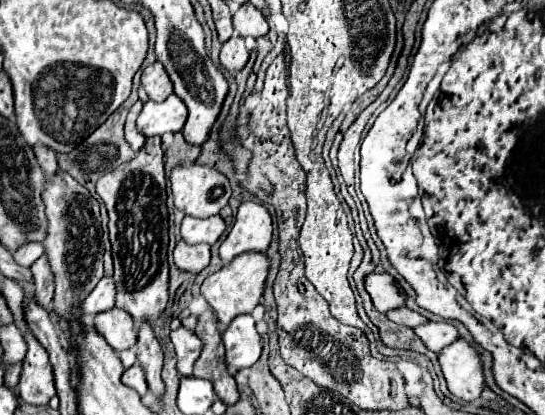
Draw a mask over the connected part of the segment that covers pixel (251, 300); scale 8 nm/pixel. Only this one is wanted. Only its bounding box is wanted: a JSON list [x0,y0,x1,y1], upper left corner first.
[201,253,269,325]

